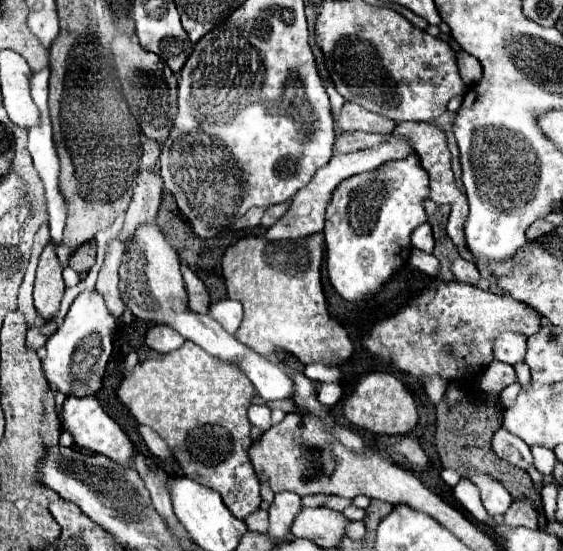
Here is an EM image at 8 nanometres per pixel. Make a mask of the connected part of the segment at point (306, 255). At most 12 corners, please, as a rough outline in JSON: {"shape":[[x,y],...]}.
{"shape":[[323,233],[225,251],[235,337],[301,363],[351,357],[329,317]]}

